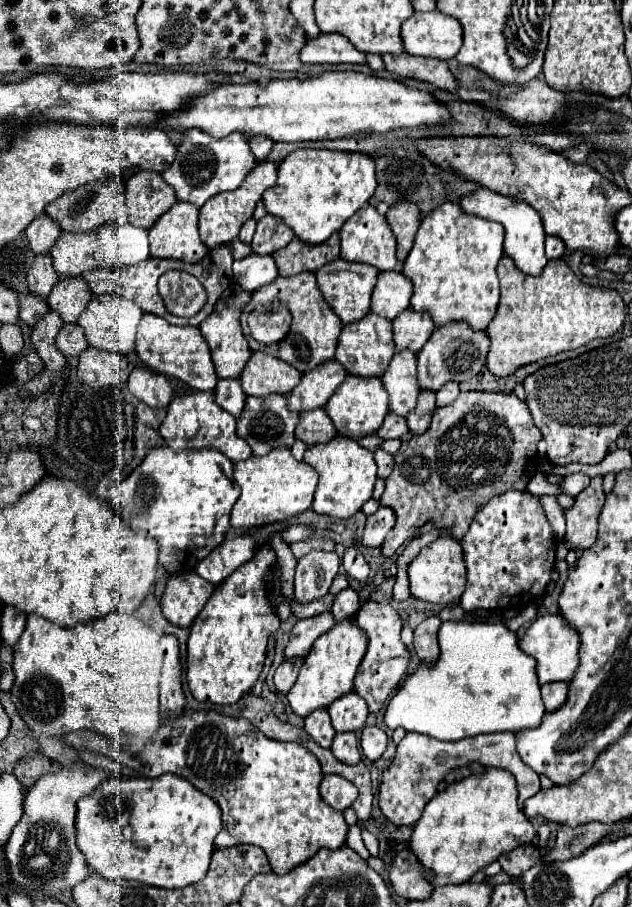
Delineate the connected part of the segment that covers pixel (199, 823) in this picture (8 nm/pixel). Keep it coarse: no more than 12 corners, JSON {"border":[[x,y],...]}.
{"border":[[110,777],[78,801],[104,879],[208,873],[220,807],[194,785]]}

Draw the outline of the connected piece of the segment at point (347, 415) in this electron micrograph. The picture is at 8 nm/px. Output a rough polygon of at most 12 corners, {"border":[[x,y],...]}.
{"border":[[346,375],[326,403],[340,435],[374,433],[388,413],[378,377]]}

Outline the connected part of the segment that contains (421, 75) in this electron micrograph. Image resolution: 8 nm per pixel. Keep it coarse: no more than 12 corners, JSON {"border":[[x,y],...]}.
{"border":[[384,55],[386,71],[456,91],[444,61],[408,55]]}

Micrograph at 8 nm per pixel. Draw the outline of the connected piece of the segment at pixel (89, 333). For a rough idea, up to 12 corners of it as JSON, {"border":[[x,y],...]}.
{"border":[[92,295],[78,325],[88,345],[134,349],[142,309],[124,297]]}

